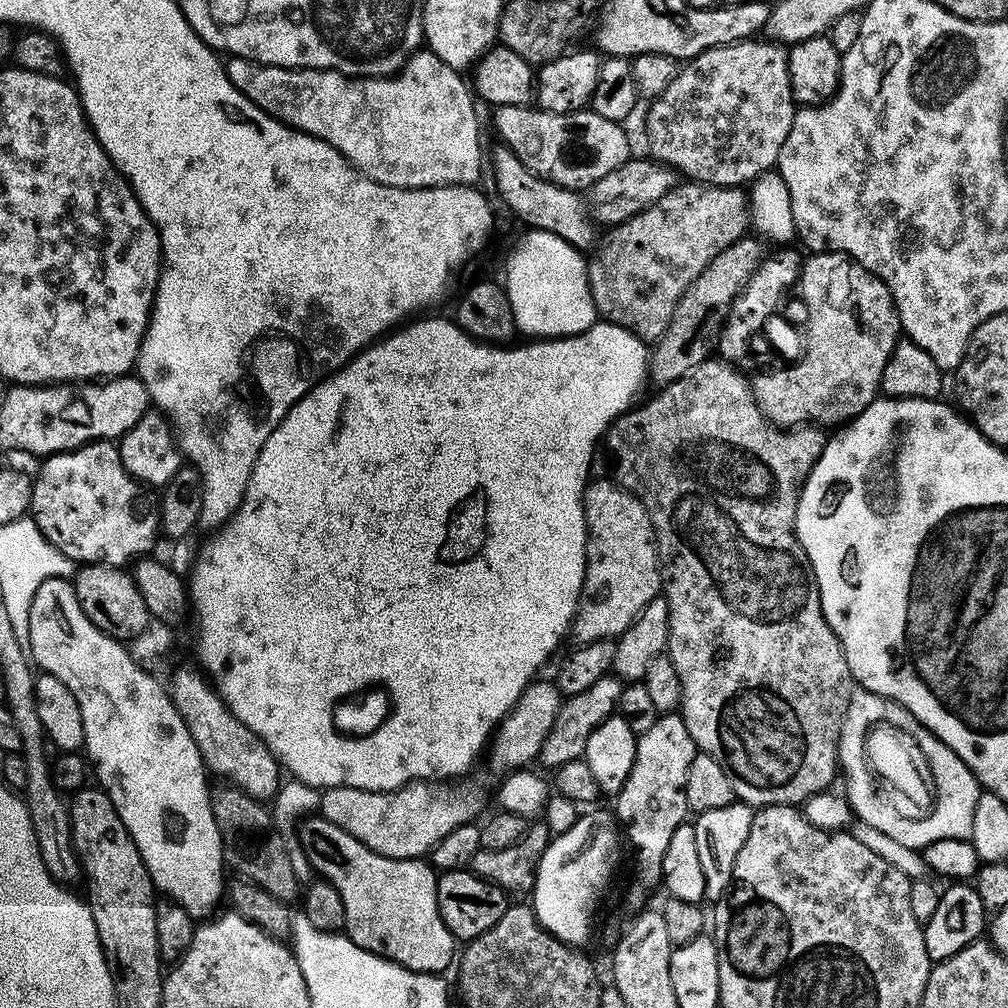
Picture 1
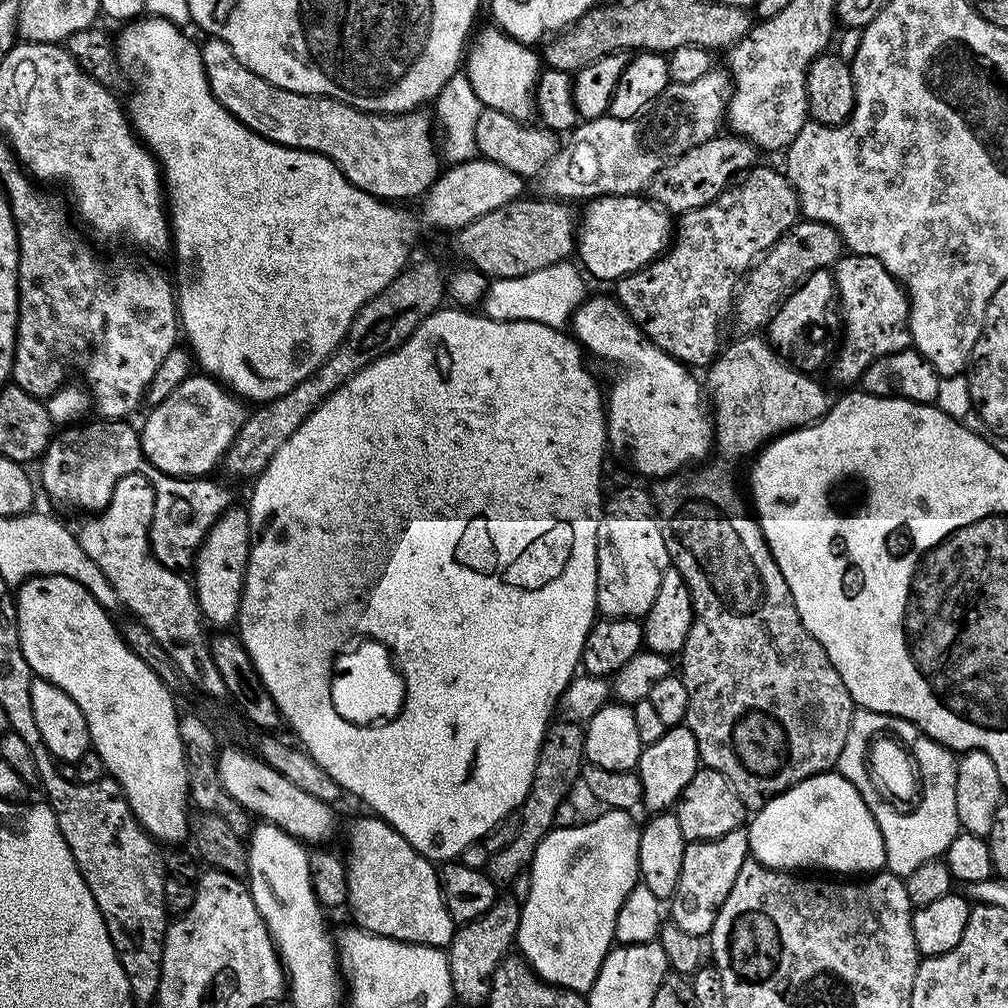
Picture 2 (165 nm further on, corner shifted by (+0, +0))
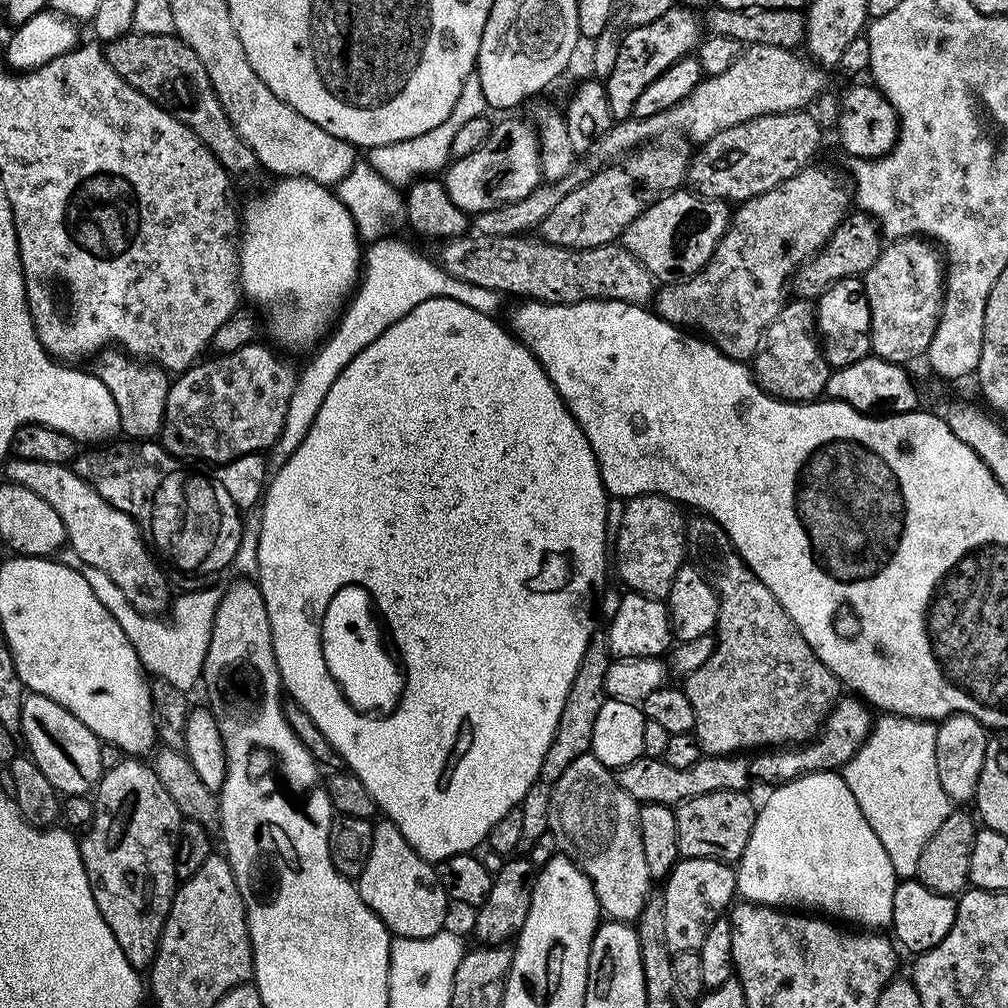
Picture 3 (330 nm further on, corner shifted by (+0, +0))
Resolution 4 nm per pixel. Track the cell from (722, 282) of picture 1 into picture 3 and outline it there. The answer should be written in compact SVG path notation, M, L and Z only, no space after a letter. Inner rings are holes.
M857 211L836 226L832 237L812 259L797 268L795 276L790 281L791 287L796 287L795 295L799 299L815 301L827 288L832 288L834 282L842 278L860 276L866 270L870 270L870 266L874 266L878 258L881 247L880 225L865 212Z

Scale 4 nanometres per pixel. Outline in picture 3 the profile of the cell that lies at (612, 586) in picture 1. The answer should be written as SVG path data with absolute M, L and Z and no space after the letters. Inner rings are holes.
M634 496L631 497L625 506L625 516L622 518L621 529L618 530L617 538L614 541L614 572L620 575L620 580L625 585L623 586L629 592L637 592L643 596L649 596L655 600L664 600L667 597L670 586L674 582L674 574L678 574L680 567L686 563L686 516L683 516L681 505L677 501L669 500L667 496Z

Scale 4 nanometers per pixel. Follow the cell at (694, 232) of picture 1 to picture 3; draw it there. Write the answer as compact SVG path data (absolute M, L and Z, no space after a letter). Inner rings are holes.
M816 167L804 168L799 174L791 176L789 180L783 180L769 192L751 196L749 200L743 201L737 207L740 209L731 213L728 229L724 231L724 237L718 242L710 262L706 262L706 266L702 266L698 274L679 280L677 284L663 285L655 293L656 315L677 328L691 330L707 338L716 345L718 351L732 360L751 361L761 347L764 331L774 322L774 318L778 318L785 306L784 287L789 287L797 268L823 248L834 234L836 226L849 215L848 204L850 208L854 196L845 177L843 180L824 168Z

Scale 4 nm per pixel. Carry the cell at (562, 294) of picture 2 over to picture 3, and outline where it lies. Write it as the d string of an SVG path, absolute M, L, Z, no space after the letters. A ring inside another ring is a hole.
M391 234L380 238L369 243L365 249L362 279L353 298L345 305L329 336L313 353L314 358L297 375L282 434L272 444L265 459L269 475L275 475L289 460L290 454L305 440L338 374L358 353L380 337L394 322L400 321L410 310L416 309L422 302L446 297L448 300L462 302L464 306L469 306L484 316L493 317L498 314L496 312L500 308L501 293L454 278L437 261L428 260L398 237L400 236Z

